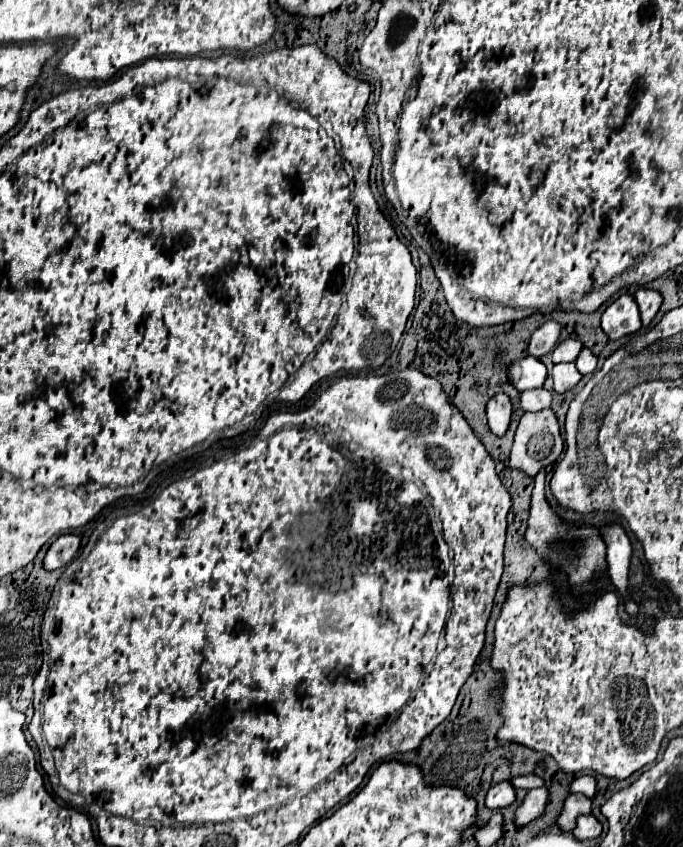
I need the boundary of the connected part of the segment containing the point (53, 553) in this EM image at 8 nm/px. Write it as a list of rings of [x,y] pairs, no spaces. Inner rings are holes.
[[[60,535],[48,549],[44,557],[44,569],[54,571],[64,565],[68,565],[75,557],[81,546],[81,538],[78,535]]]

